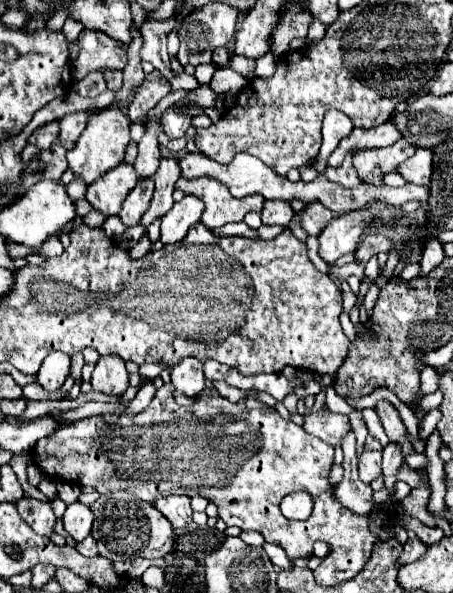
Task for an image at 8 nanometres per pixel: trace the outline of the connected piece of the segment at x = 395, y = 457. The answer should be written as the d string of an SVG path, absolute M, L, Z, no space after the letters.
M388 443L384 447L384 487L386 489L394 489L396 485L396 473L398 473L398 467L404 463L404 457L400 455L400 449L396 447L396 443Z

